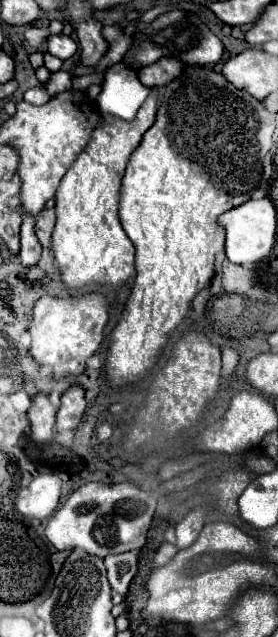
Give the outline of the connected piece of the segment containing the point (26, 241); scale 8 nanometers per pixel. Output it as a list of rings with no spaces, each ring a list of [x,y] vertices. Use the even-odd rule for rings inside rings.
[[[24,213],[24,223],[22,223],[22,245],[20,245],[20,259],[22,259],[22,265],[26,267],[32,267],[38,263],[40,259],[40,251],[42,251],[42,245],[34,233],[34,223],[36,223],[36,217],[34,215],[28,215]]]

